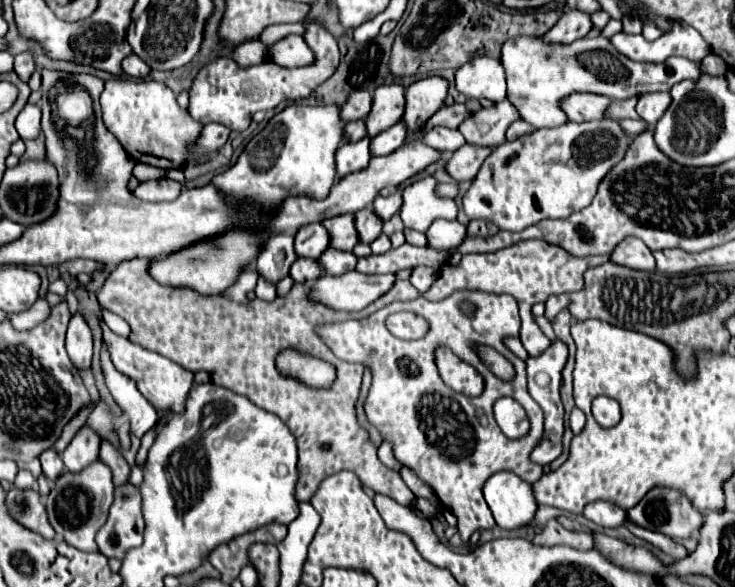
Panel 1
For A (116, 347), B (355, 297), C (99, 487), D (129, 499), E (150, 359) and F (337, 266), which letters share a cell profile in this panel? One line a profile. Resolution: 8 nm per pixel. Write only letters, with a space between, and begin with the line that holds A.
A E
B
C
D
F

